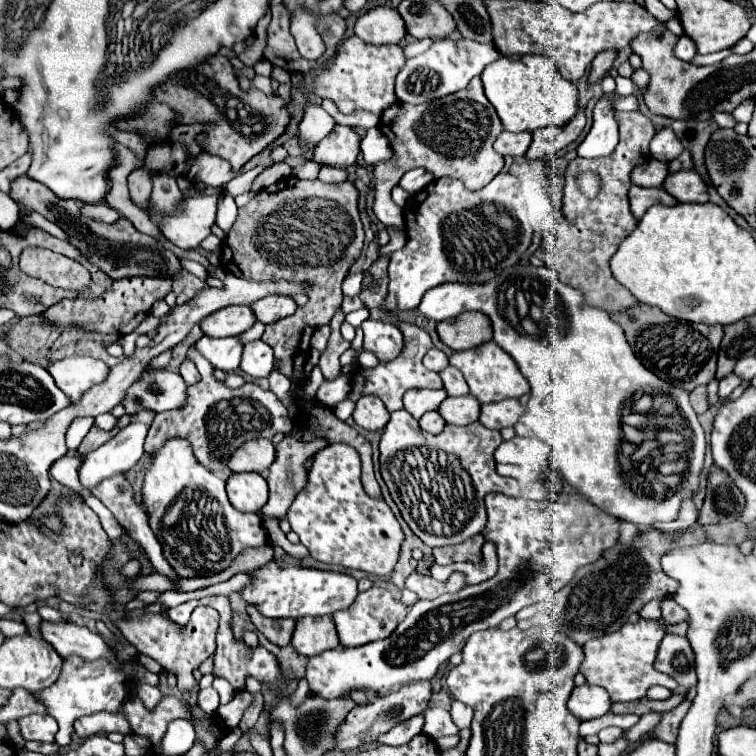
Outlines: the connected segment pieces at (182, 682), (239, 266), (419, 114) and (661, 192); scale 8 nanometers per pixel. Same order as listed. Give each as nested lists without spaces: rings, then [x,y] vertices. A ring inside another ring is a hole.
[[[195,607],[185,627],[185,631],[179,631],[173,621],[157,615],[147,615],[141,619],[119,619],[117,613],[111,615],[111,619],[117,623],[121,629],[123,637],[137,647],[139,653],[149,655],[155,659],[165,673],[173,673],[177,677],[177,689],[185,695],[191,695],[197,689],[197,681],[193,679],[193,669],[197,669],[207,657],[213,655],[215,651],[215,635],[219,629],[219,613],[213,607]]]
[[[295,175],[285,177],[255,195],[255,199],[239,209],[237,221],[233,223],[229,237],[223,245],[221,267],[231,271],[237,277],[253,279],[253,281],[275,281],[275,279],[293,279],[313,283],[307,291],[307,305],[299,307],[291,317],[279,319],[275,329],[263,333],[263,341],[269,343],[275,351],[275,359],[279,361],[279,369],[291,379],[293,401],[299,407],[297,425],[305,429],[303,441],[311,441],[315,437],[325,437],[329,443],[345,443],[357,449],[361,455],[363,467],[363,487],[371,497],[381,499],[381,489],[373,473],[373,451],[371,443],[359,435],[353,427],[339,421],[329,407],[317,405],[313,399],[301,399],[301,389],[305,385],[303,365],[309,351],[309,339],[313,331],[321,325],[327,325],[335,315],[335,309],[341,307],[343,293],[341,283],[349,273],[349,267],[361,255],[365,243],[365,231],[359,219],[359,191],[351,181],[325,185],[321,181],[301,181]],[[315,419],[319,431],[311,431],[309,421]]]
[[[481,77],[471,79],[471,83],[447,97],[431,101],[427,105],[395,103],[383,111],[379,129],[387,135],[393,159],[375,163],[375,205],[373,211],[383,225],[403,227],[403,211],[391,201],[391,189],[399,183],[401,175],[409,169],[423,167],[439,177],[457,177],[467,189],[483,189],[501,169],[503,157],[495,153],[493,141],[503,131],[495,107],[487,101],[481,85]]]
[[[631,185],[629,189],[630,210],[637,221],[643,217],[643,213],[655,205],[655,203],[663,203],[663,205],[675,205],[677,199],[673,195],[669,195],[665,189],[661,187],[639,187],[639,185]]]

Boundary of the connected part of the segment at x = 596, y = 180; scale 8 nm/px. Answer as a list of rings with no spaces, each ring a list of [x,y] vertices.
[[[581,173],[581,175],[577,177],[577,185],[579,185],[581,193],[583,193],[587,199],[591,199],[591,197],[597,195],[597,191],[599,191],[599,187],[601,187],[601,177],[595,175],[595,173]]]

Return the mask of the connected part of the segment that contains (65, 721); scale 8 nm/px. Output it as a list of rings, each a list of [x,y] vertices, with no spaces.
[[[69,657],[63,661],[63,671],[55,685],[43,689],[37,693],[39,699],[47,705],[47,713],[57,719],[59,731],[55,735],[57,745],[67,747],[71,743],[73,733],[73,721],[91,715],[97,711],[117,711],[119,705],[125,701],[125,679],[123,673],[119,673],[109,661],[99,659],[95,663],[85,663],[79,657]]]

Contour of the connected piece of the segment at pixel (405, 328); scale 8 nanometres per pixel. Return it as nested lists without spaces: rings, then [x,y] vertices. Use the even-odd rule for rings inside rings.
[[[399,323],[399,329],[405,337],[405,345],[403,345],[401,355],[397,359],[389,361],[389,363],[379,363],[375,369],[357,367],[353,377],[351,377],[351,393],[349,393],[351,401],[357,401],[363,395],[377,395],[389,411],[395,411],[395,409],[403,409],[401,399],[403,399],[405,391],[409,391],[413,387],[417,387],[417,389],[421,389],[421,387],[427,387],[427,389],[443,387],[443,381],[439,381],[439,373],[433,373],[433,371],[425,369],[425,365],[421,363],[423,355],[433,347],[431,337],[417,325]]]

